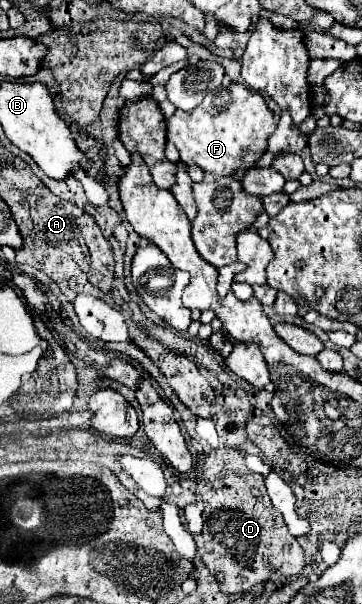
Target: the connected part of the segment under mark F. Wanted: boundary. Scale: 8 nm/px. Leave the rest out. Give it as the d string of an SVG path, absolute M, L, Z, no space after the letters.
M231 82L229 86L221 86L219 90L213 90L211 94L207 94L207 98L195 110L191 110L191 112L177 110L171 118L167 118L167 140L177 146L181 162L187 166L195 164L203 172L213 172L219 176L231 176L233 172L245 174L267 152L267 140L275 132L277 124L279 124L279 118L267 108L263 94L251 90L243 84Z

